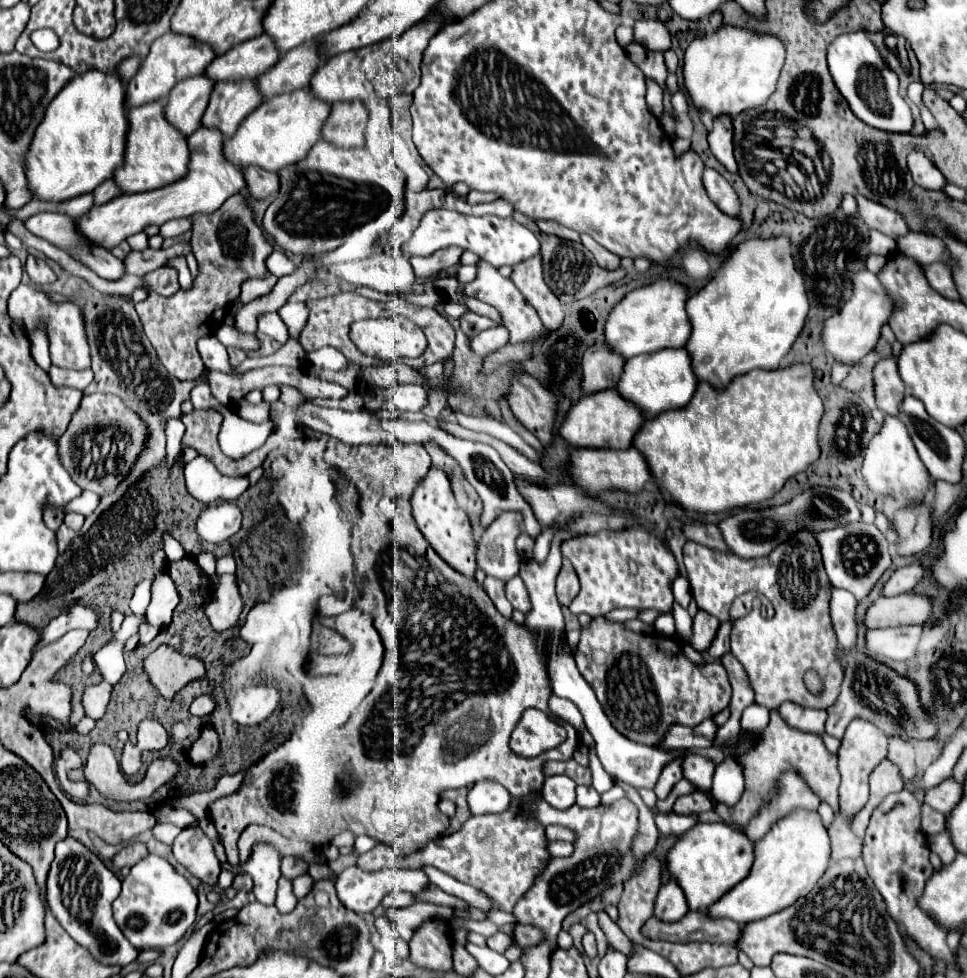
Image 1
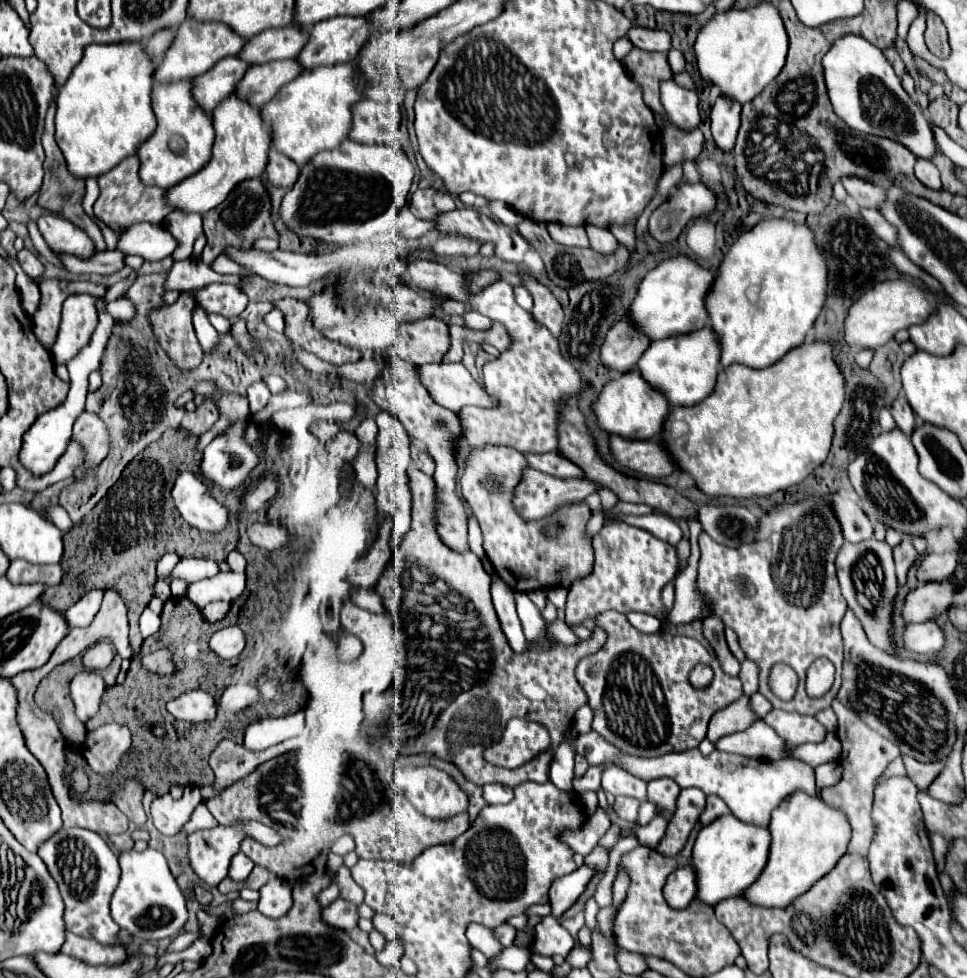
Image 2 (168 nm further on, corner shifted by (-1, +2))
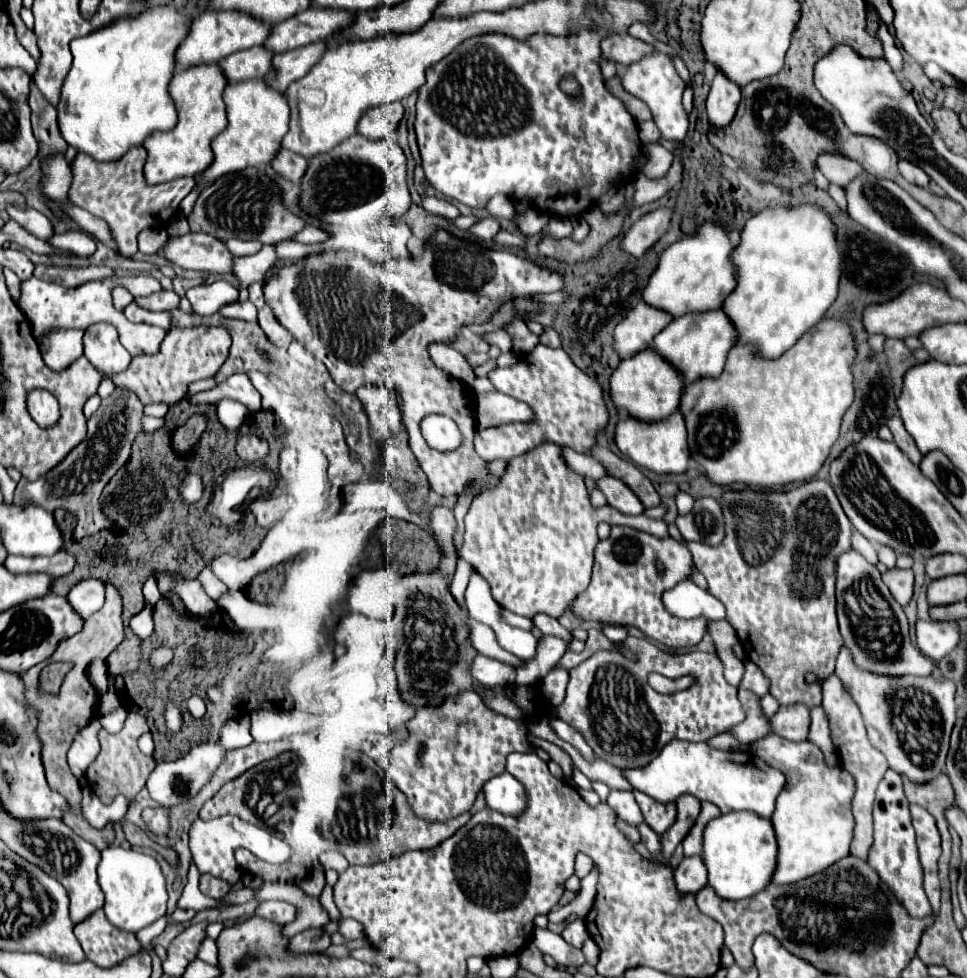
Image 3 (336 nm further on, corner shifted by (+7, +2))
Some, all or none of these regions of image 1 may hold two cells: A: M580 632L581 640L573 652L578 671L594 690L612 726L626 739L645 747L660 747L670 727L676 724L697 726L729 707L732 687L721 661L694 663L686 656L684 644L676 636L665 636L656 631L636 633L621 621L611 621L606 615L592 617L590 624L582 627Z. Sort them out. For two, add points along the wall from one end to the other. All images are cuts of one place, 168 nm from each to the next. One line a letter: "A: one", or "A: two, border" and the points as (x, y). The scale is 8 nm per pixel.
A: one

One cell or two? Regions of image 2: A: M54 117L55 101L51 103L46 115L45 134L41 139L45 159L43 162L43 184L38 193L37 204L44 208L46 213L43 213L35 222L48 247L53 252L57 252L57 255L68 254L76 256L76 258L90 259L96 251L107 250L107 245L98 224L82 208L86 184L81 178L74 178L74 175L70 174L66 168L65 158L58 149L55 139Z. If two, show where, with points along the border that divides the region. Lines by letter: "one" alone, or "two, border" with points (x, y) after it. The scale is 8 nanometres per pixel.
A: two, border (46, 212), (49, 211), (61, 215), (75, 223), (91, 239), (97, 250)

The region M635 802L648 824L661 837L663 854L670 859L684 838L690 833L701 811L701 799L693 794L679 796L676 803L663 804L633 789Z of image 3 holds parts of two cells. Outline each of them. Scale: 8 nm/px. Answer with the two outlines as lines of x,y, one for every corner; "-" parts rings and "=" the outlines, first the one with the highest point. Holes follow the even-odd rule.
633,789
633,794
644,817
644,823
648,824
658,836
664,835
676,821
677,805
674,802
663,804
636,789
=
684,794
676,800
677,818
674,825
661,836
663,854
670,859
684,838
690,833
701,811
701,799
693,794

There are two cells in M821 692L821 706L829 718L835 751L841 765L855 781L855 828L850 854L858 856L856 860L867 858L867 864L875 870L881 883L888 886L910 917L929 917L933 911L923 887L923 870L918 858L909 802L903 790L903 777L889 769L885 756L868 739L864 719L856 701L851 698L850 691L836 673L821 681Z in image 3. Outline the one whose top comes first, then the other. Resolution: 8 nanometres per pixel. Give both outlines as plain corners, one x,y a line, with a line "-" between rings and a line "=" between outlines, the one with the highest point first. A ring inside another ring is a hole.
836,673
831,677
821,681
822,703
829,718
831,731
831,740
834,748
836,748
837,756
841,765
853,776
855,781
855,795
853,798
853,816
855,818
854,836
852,846
850,846
850,854
858,856
856,860
866,860
872,844
873,837
873,805
878,785
884,774
889,769
886,758
876,747
870,742
867,736
864,719
856,704
851,698
850,691
846,689
844,682
=
888,769
884,774
884,778
876,790
873,805
873,827
874,842
868,854
867,864
875,870
881,883
888,886
897,902
902,904
903,909
910,914
910,917
929,917
933,911
923,887
923,870
918,858
909,802
903,790
903,777
892,769

